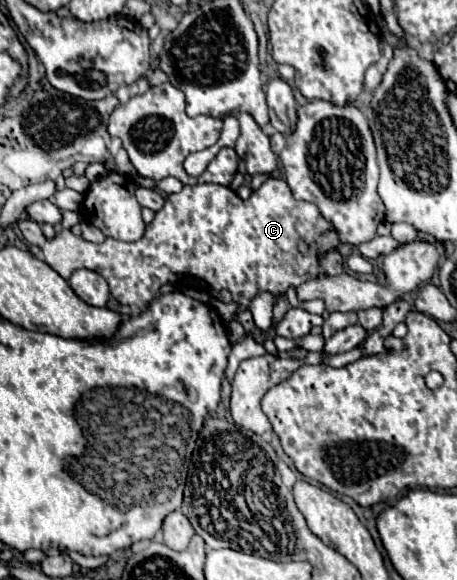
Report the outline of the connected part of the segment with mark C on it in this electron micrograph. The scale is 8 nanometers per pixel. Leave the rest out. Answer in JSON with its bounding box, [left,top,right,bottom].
[17,178,343,328]

